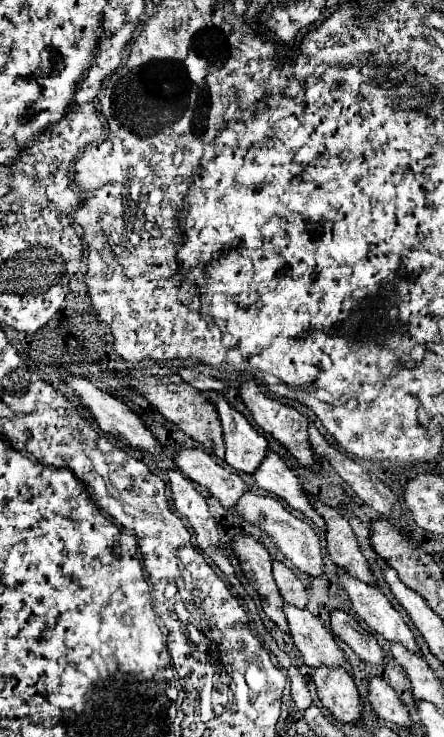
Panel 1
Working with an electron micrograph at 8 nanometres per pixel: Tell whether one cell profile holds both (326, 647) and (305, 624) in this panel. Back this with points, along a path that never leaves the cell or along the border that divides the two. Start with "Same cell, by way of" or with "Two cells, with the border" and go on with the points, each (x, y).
Same cell, by way of (314, 634)

